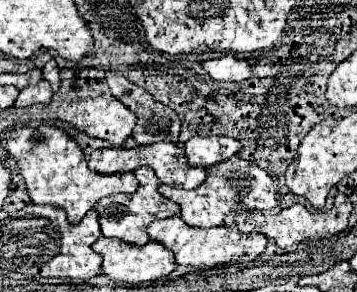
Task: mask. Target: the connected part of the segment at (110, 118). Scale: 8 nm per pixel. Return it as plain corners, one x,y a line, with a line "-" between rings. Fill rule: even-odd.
61,69
61,87
53,95
53,101
47,105
33,107
35,119
41,121
67,121
75,129
87,133
89,137
105,139
113,145
123,145
123,141
131,135
135,117
121,105
109,91
107,83
103,81
103,71
99,69

